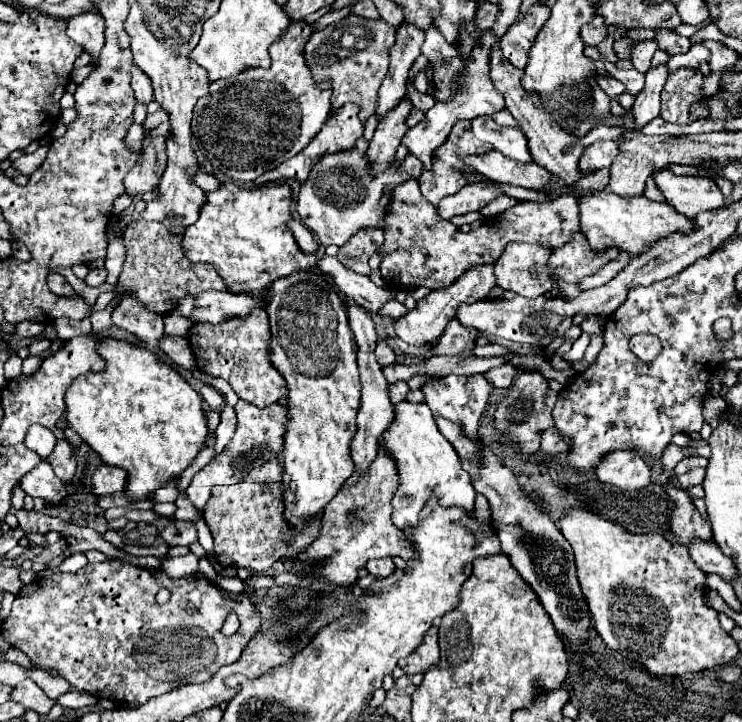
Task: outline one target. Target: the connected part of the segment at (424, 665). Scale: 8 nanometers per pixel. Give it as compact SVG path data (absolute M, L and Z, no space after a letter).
M430 628L428 634L424 634L424 642L416 652L412 652L408 658L402 658L398 666L408 672L408 674L418 674L426 672L432 666L440 662L440 648L438 648L438 628Z

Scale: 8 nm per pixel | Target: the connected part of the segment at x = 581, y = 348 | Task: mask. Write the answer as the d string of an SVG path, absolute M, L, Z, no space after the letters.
M584 332L584 334L582 334L582 336L572 344L570 352L564 354L564 360L568 360L568 362L582 360L582 358L584 358L584 352L586 352L586 348L588 348L588 344L590 344L590 336Z

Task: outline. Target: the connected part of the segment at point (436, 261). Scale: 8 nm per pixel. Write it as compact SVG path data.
M410 178L402 182L390 204L386 206L386 228L384 244L376 254L382 256L380 272L386 286L394 290L416 290L428 286L432 290L450 286L462 272L476 264L496 262L508 242L540 242L548 248L560 248L574 234L580 232L578 200L574 196L560 196L550 202L518 202L502 216L484 222L478 230L460 232L452 222L442 222L436 208L422 198L418 180Z

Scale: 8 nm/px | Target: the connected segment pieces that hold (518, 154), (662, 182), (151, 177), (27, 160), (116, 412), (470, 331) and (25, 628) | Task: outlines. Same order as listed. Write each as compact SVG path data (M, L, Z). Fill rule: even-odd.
M480 116L472 120L472 132L478 140L490 144L504 156L518 160L518 162L532 162L530 150L528 150L528 140L518 128L510 126L500 126L496 124L490 116Z
M666 168L654 170L654 178L666 200L686 218L696 218L700 212L724 206L724 194L710 178L676 176Z
M158 136L156 140L144 138L144 152L142 152L142 164L134 166L132 172L128 172L124 186L126 194L138 196L144 192L150 192L158 186L162 174L166 170L166 146L164 136Z
M46 138L40 148L32 154L24 154L20 156L18 160L13 161L13 167L23 175L31 175L36 166L42 166L42 162L46 160L46 154L48 154L48 148L50 148L50 138Z
M106 338L98 350L106 360L106 370L100 374L86 374L72 382L66 394L66 420L68 426L98 452L102 464L120 466L128 472L124 488L128 500L148 500L152 492L166 486L170 480L176 480L206 446L208 426L202 398L178 372L140 346Z
M452 318L436 344L430 346L432 354L450 354L450 356L462 356L462 358L476 358L474 348L476 348L476 338L478 330L464 326L458 322L458 318Z
M106 560L102 564L88 564L76 574L56 572L48 578L36 578L26 584L16 594L10 618L2 624L2 636L10 642L10 646L22 650L38 666L58 670L76 690L140 706L152 696L174 690L176 686L206 682L222 666L240 658L258 628L260 616L254 610L252 596L244 596L242 602L228 602L222 598L220 588L198 572L172 580L162 570ZM160 588L168 588L172 592L166 604L156 602ZM230 610L238 614L242 624L236 634L224 636L222 624Z

